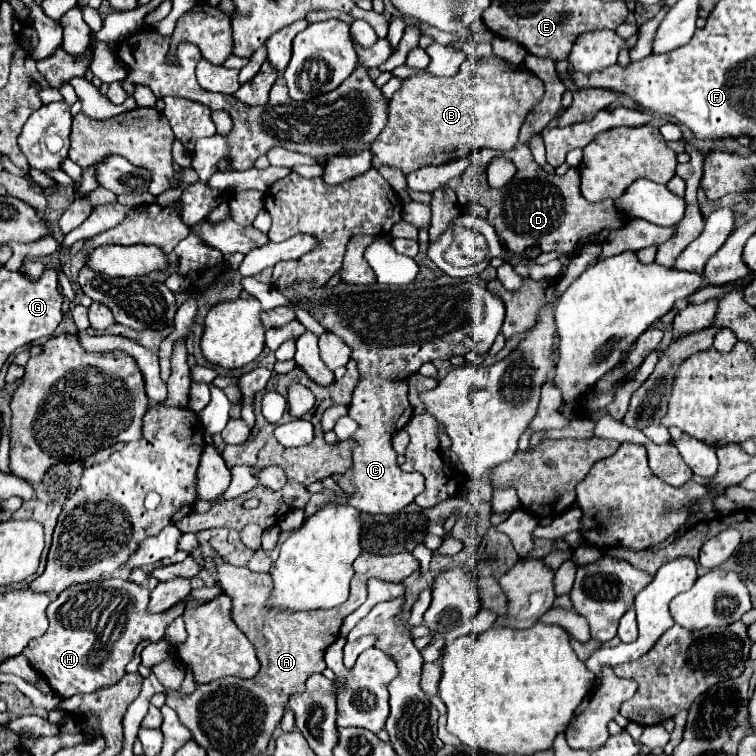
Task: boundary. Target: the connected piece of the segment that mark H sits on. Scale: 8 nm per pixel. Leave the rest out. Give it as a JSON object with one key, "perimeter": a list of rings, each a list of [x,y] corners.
{"perimeter":[[[108,578],[76,584],[58,594],[48,606],[48,630],[28,642],[24,656],[44,674],[50,688],[62,698],[88,694],[116,684],[126,674],[126,664],[134,658],[136,646],[144,640],[160,642],[166,628],[184,614],[186,604],[176,602],[164,612],[150,614],[150,590],[130,580]]]}

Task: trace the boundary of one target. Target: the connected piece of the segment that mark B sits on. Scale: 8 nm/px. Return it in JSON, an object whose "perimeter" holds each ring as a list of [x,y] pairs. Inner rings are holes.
{"perimeter":[[[498,56],[474,62],[464,60],[458,74],[450,78],[436,78],[432,74],[406,78],[400,90],[390,98],[388,126],[370,148],[374,154],[372,164],[402,201],[409,203],[411,198],[405,176],[410,172],[470,156],[480,148],[492,148],[498,152],[512,150],[518,142],[518,130],[524,116],[542,94],[544,84],[538,76],[523,66],[511,68],[510,62]],[[412,102],[418,104],[412,106]]]}

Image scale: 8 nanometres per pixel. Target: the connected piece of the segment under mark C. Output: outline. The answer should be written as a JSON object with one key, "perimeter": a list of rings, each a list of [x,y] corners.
{"perimeter":[[[474,280],[454,284],[454,286],[440,286],[440,288],[426,288],[426,290],[404,290],[404,292],[368,292],[366,294],[350,294],[338,296],[330,302],[322,304],[314,318],[328,330],[340,336],[350,348],[352,358],[358,362],[362,380],[356,386],[350,402],[350,418],[354,418],[360,428],[356,430],[354,438],[358,446],[354,448],[354,486],[356,492],[348,500],[352,506],[370,512],[370,514],[396,514],[404,510],[418,494],[424,492],[424,476],[418,472],[404,472],[396,462],[396,452],[390,444],[392,434],[402,430],[408,420],[412,418],[414,410],[408,402],[408,388],[406,376],[416,372],[420,364],[432,360],[448,360],[452,354],[468,354],[470,350],[478,352],[480,356],[488,354],[490,346],[494,344],[496,334],[502,328],[504,320],[504,304],[498,296],[492,296],[484,286]]]}

